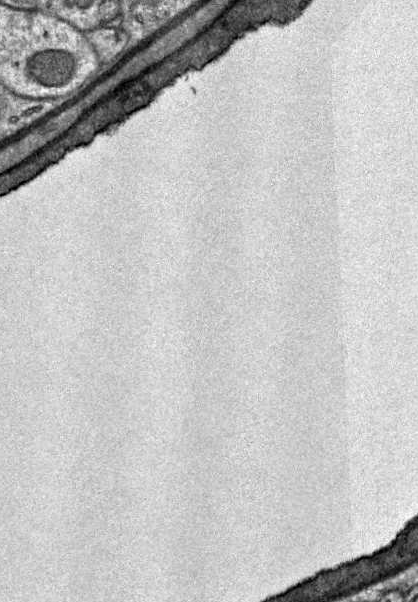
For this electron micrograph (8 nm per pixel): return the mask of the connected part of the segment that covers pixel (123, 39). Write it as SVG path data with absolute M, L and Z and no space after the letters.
M101 25L83 33L96 51L100 63L110 62L128 42L127 33L121 28L107 28Z

